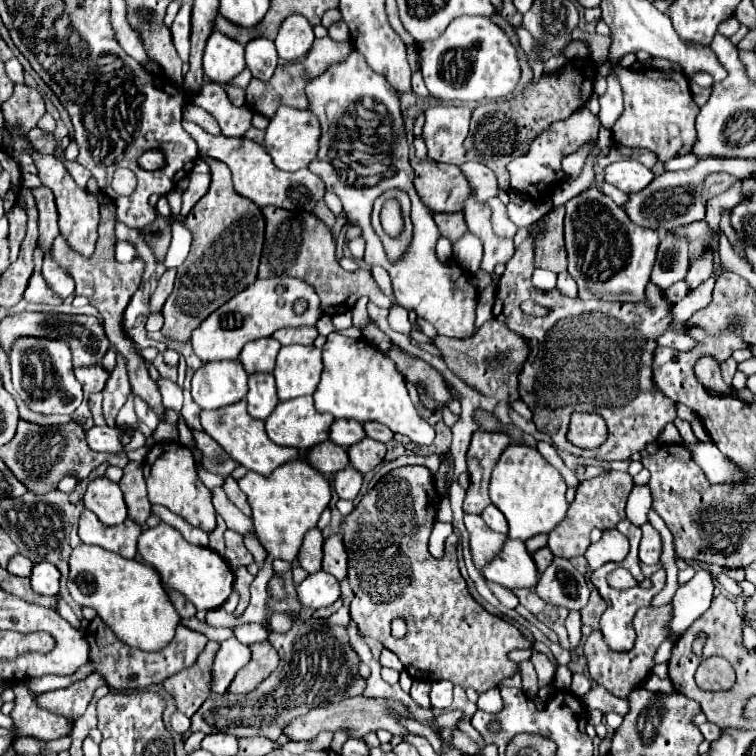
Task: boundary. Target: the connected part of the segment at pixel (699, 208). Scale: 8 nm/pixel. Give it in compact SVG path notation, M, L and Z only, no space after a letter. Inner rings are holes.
M703 159L695 167L685 171L661 173L655 177L641 193L629 193L629 201L625 203L625 213L635 225L655 231L673 231L681 225L689 225L693 221L705 219L705 199L703 199L703 181L713 171L727 171L737 175L739 179L747 179L755 169L755 163L749 159Z

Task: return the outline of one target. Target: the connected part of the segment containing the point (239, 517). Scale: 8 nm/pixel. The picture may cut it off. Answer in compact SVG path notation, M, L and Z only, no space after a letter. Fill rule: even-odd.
M221 487L213 489L211 493L213 493L213 507L215 507L215 511L225 519L227 529L231 529L231 531L235 531L235 533L239 533L239 535L243 535L243 537L249 535L249 533L255 533L255 527L253 527L251 517L243 515L243 513L227 499L227 495L225 495L225 491L223 491Z

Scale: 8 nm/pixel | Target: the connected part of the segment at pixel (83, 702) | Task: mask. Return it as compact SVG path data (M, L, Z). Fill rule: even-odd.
M93 673L85 681L77 681L67 689L55 689L55 691L41 693L37 697L37 703L53 713L59 713L75 721L85 713L87 705L93 699L95 689L101 685L107 685L105 677L101 677L101 673Z

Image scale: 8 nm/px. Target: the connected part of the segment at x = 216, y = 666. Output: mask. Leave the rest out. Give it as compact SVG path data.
M225 639L217 653L215 661L211 667L213 673L213 683L211 683L211 693L225 693L227 687L231 685L233 677L237 671L249 661L249 647L239 643L237 639Z

